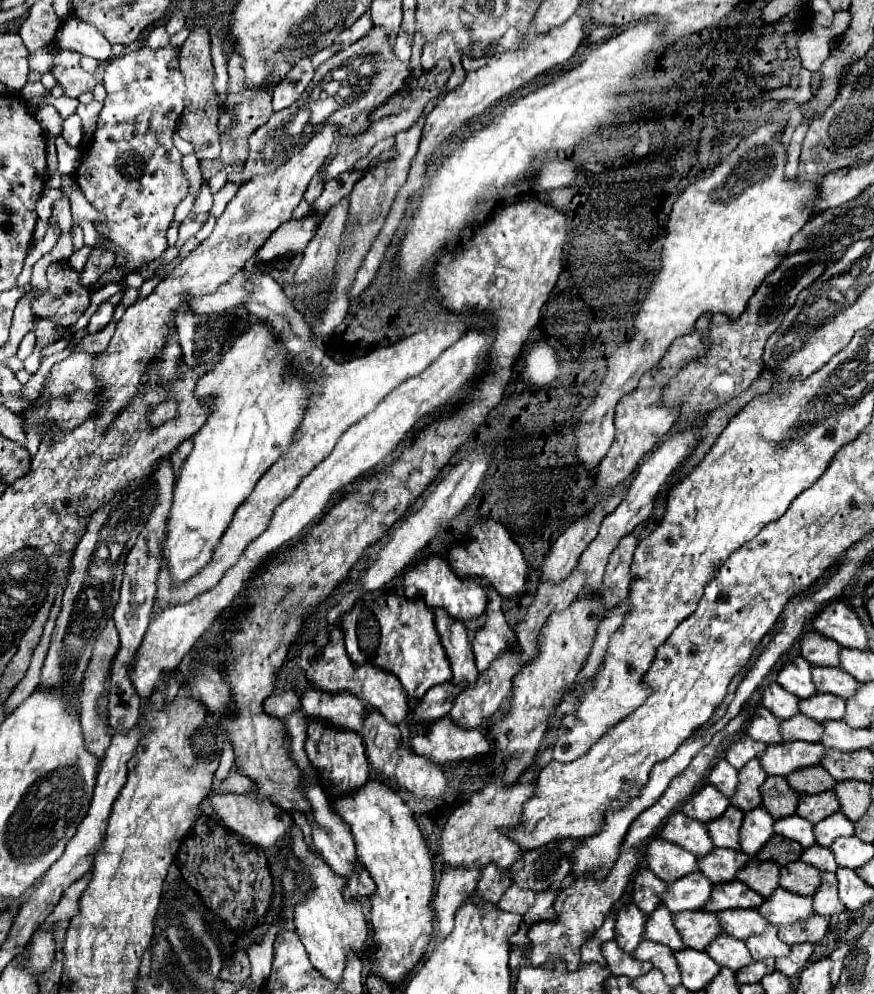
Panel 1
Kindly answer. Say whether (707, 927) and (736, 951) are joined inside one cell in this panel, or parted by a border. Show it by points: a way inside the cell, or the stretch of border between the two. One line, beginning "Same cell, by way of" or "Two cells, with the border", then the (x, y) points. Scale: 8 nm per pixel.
Two cells, with the border (706, 951), (707, 947), (719, 935), (724, 934)

